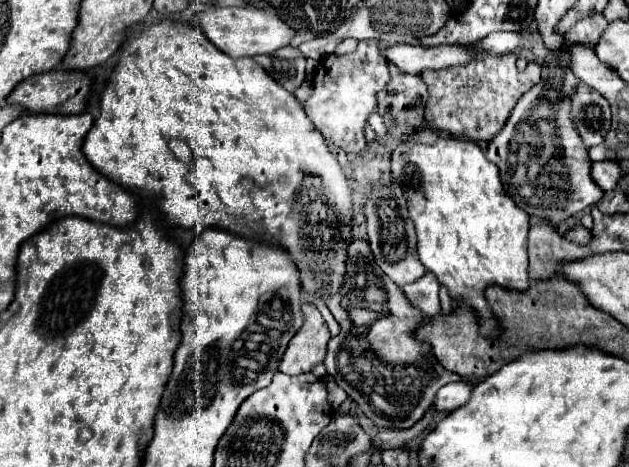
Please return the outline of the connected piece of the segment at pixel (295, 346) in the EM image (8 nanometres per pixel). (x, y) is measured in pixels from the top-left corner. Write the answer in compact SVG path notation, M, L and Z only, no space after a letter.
M304 304L302 312L304 312L304 326L292 338L278 368L280 372L290 376L310 372L316 364L324 362L326 348L332 338L326 320L322 318L322 314L314 304Z

